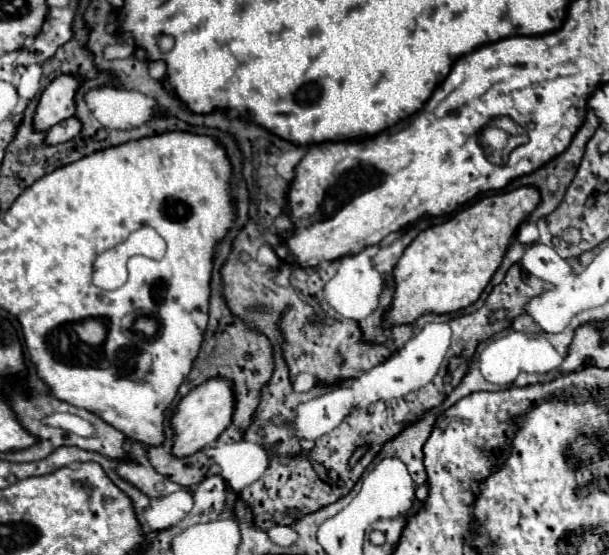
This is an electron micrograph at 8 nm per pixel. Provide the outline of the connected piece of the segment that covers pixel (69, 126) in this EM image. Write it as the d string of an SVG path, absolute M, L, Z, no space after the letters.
M71 116L69 120L63 120L61 124L55 124L53 128L49 128L45 142L47 142L47 144L67 142L67 140L71 140L73 136L77 136L77 132L81 132L81 122L79 122L75 116Z

